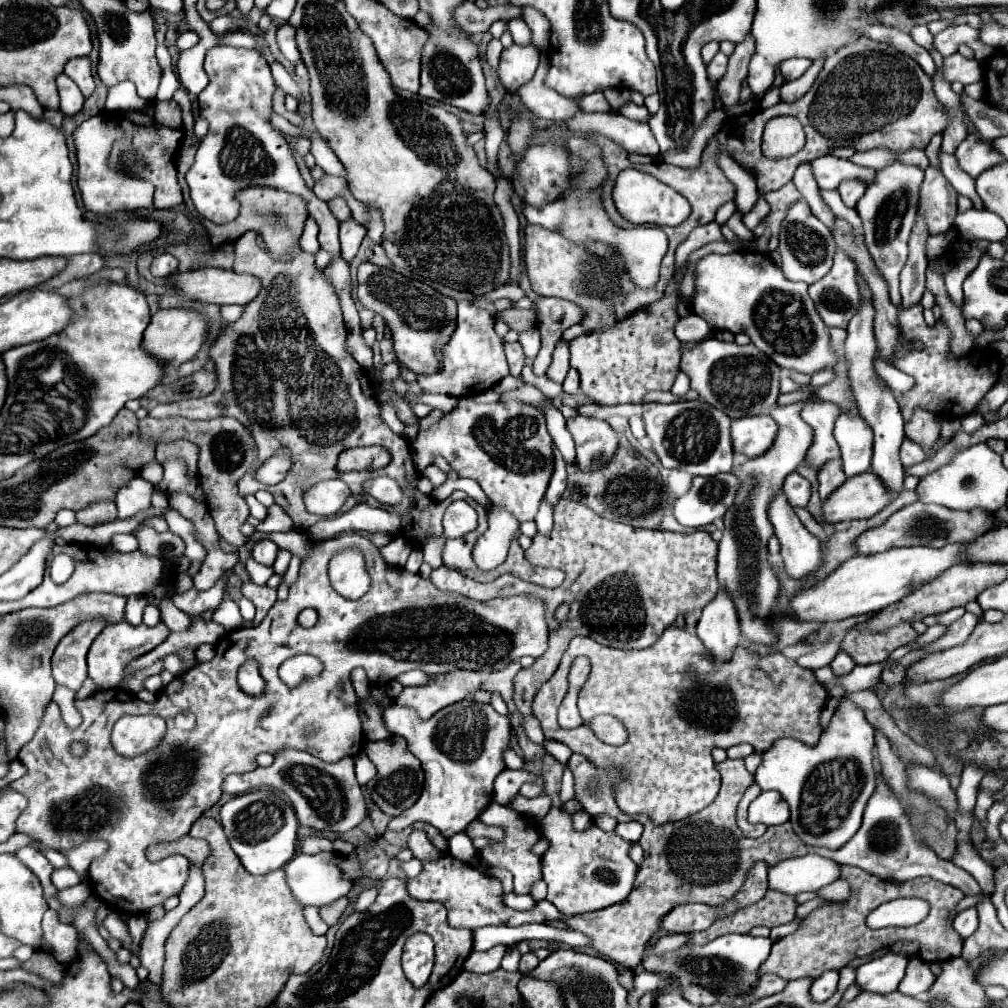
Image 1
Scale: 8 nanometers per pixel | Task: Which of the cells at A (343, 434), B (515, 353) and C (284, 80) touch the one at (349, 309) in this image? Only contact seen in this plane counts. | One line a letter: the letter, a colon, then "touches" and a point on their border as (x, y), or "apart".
A: touches (343, 321)
B: apart
C: touches (272, 75)

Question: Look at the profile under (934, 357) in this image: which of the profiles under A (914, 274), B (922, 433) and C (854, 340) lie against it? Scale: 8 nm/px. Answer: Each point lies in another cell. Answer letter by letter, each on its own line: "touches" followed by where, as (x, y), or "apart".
A: touches (909, 305)
B: touches (921, 409)
C: touches (899, 407)

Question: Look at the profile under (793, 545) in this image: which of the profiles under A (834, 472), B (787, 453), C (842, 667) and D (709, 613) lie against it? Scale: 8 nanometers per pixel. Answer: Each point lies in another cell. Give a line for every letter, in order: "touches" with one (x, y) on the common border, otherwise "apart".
A: apart
B: touches (767, 512)
C: apart
D: apart

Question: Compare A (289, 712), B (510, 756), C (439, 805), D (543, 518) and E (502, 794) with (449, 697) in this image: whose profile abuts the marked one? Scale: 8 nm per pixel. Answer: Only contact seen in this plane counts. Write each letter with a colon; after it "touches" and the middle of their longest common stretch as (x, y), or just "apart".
A: touches (460, 668)
B: apart
C: touches (433, 714)
D: apart
E: apart

